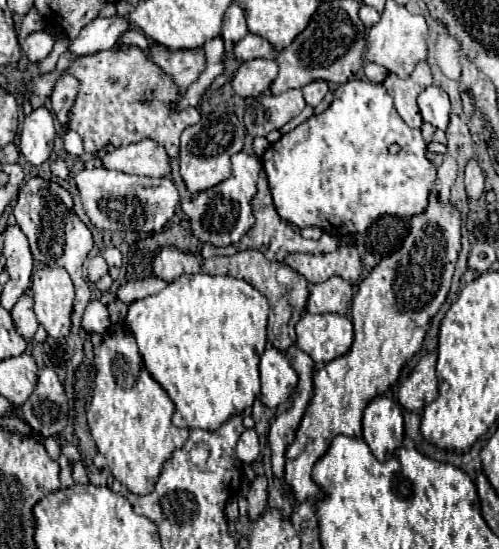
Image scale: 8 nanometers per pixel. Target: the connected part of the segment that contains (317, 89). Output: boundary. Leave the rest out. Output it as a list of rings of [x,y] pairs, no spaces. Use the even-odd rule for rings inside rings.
[[[312,81],[302,89],[302,93],[304,93],[306,103],[310,107],[316,107],[324,99],[324,95],[328,93],[328,83],[326,81]]]

